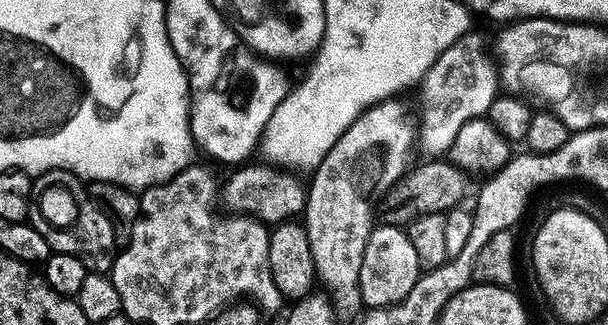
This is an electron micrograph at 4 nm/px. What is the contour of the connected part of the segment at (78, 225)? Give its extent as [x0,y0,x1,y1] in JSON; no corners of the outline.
[28,169,118,274]

